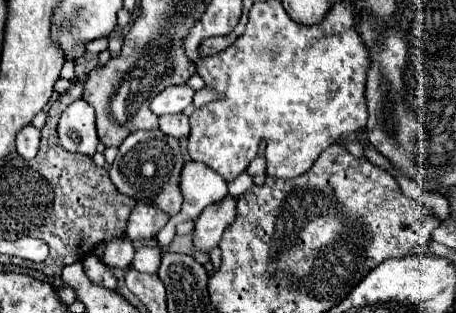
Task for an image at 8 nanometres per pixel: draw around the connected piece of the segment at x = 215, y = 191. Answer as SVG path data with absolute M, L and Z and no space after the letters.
M187 161L183 165L181 177L179 177L179 189L183 195L183 207L177 215L173 215L173 219L169 219L156 237L162 254L166 253L167 247L173 241L170 238L174 236L175 227L179 223L195 221L205 207L219 203L229 195L227 183L223 179L219 179L219 175L215 171L211 171L203 163L195 163L195 161Z

